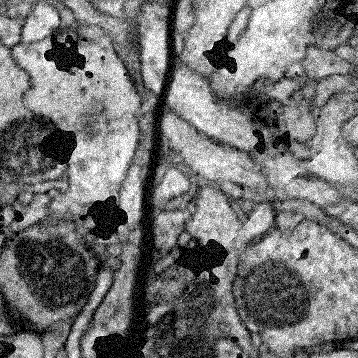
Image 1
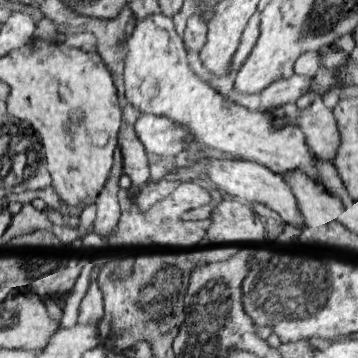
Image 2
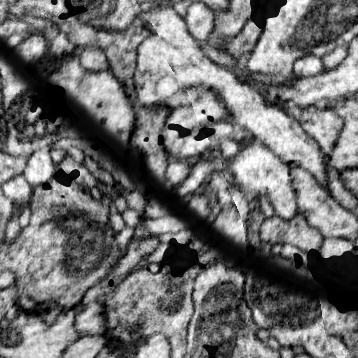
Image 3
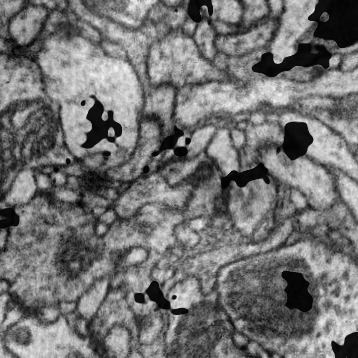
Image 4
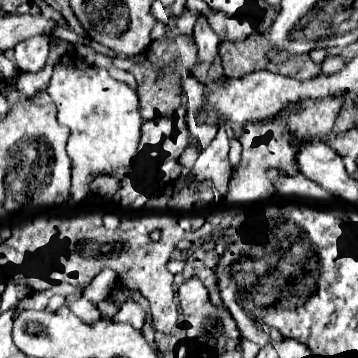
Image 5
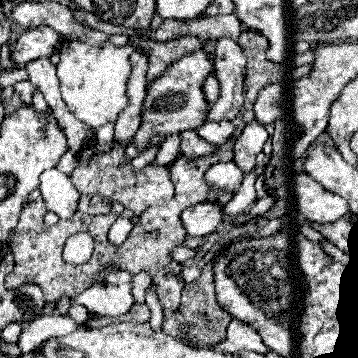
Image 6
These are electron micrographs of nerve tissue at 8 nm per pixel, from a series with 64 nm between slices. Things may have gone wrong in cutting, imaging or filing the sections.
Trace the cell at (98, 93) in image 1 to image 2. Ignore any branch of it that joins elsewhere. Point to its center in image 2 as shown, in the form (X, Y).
(68, 100)

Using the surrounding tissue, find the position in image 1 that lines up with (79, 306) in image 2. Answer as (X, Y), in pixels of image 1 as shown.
(81, 341)

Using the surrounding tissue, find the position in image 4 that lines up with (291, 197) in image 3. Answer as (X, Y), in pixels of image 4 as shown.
(320, 182)

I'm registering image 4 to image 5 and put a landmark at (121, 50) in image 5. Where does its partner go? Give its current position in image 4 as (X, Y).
(121, 29)

